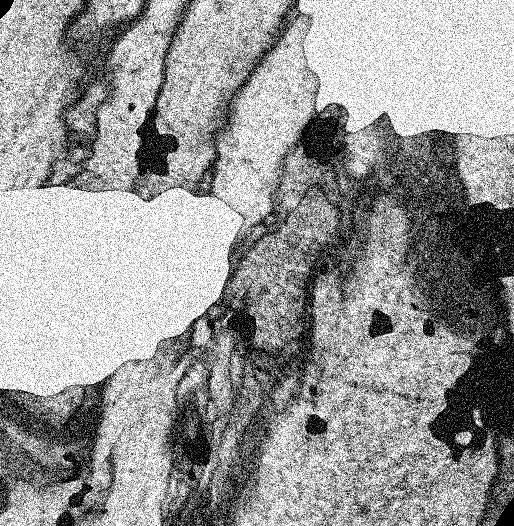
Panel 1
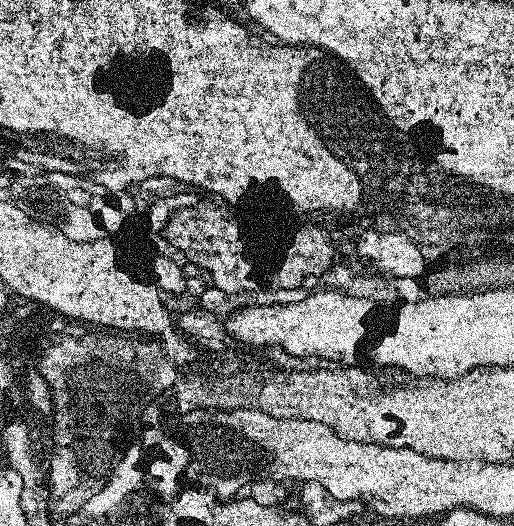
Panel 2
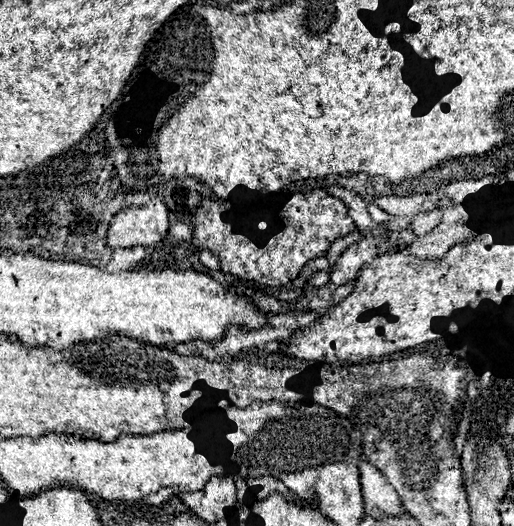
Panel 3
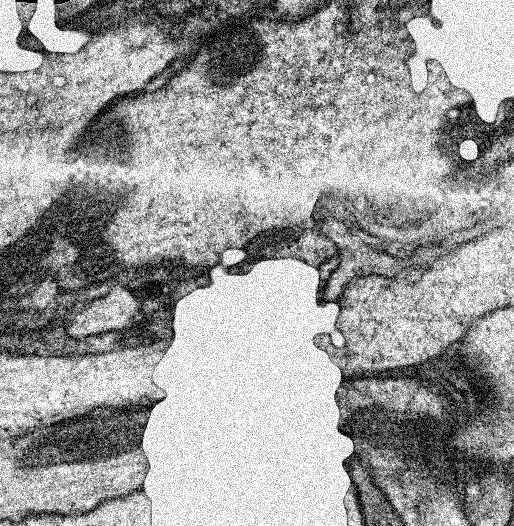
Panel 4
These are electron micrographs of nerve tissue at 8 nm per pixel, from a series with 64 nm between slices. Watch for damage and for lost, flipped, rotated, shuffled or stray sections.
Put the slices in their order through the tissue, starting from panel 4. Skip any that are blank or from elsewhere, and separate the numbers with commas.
4, 3, 2, 1

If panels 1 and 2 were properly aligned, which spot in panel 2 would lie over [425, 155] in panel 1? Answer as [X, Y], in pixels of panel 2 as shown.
[423, 191]

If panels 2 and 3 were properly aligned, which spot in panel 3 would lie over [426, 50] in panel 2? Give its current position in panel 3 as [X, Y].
[88, 31]

